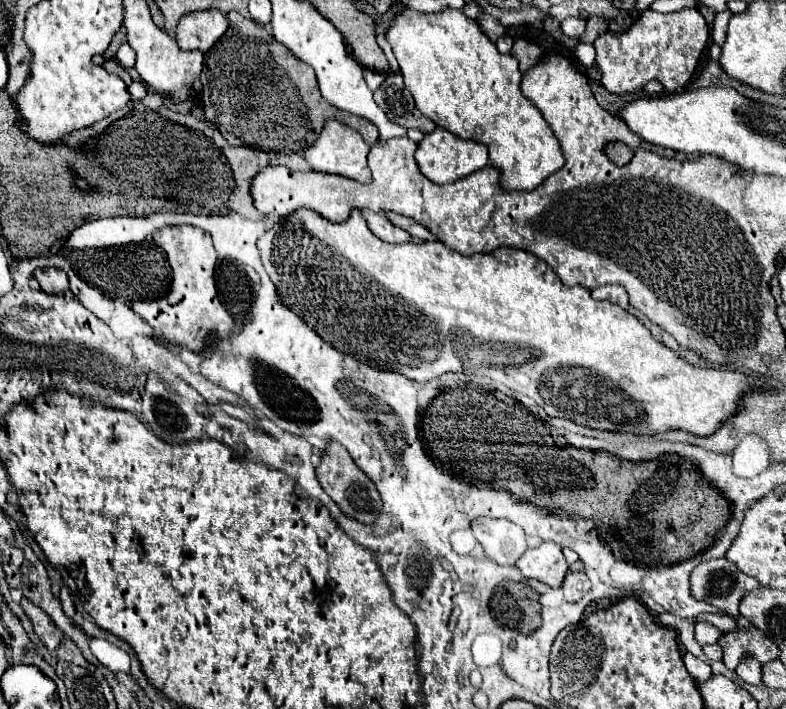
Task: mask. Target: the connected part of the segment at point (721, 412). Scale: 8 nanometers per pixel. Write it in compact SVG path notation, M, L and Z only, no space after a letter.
M299 208L291 212L281 224L277 224L273 230L269 230L263 238L259 238L257 248L261 252L261 262L275 286L277 298L283 306L293 310L299 318L307 322L315 322L321 326L311 326L319 338L327 340L331 346L339 348L339 342L335 340L351 340L351 344L345 346L345 350L339 350L341 354L349 352L347 356L397 356L397 362L407 362L407 366L447 366L447 350L461 350L461 366L469 366L471 372L491 372L491 380L505 384L507 388L521 392L529 398L533 398L537 404L545 408L549 416L561 416L573 422L585 422L589 428L599 428L599 430L615 430L615 432L631 432L631 434L657 434L665 432L669 428L681 428L687 432L693 432L697 436L709 436L715 432L719 422L723 422L727 416L731 416L737 410L737 400L743 392L755 388L755 386L765 386L761 380L753 376L745 376L741 372L733 370L711 370L711 368L695 368L687 364L685 360L677 358L669 348L665 348L661 342L657 342L651 332L627 310L623 310L619 304L611 302L599 302L591 298L591 290L583 286L565 286L559 276L553 272L553 268L537 258L531 252L517 250L517 248L499 248L495 252L487 254L475 254L475 256L463 256L451 248L447 248L443 242L423 242L423 244L389 244L377 238L371 230L363 214L353 208L349 214L349 220L341 224L333 224L319 216L315 210Z

